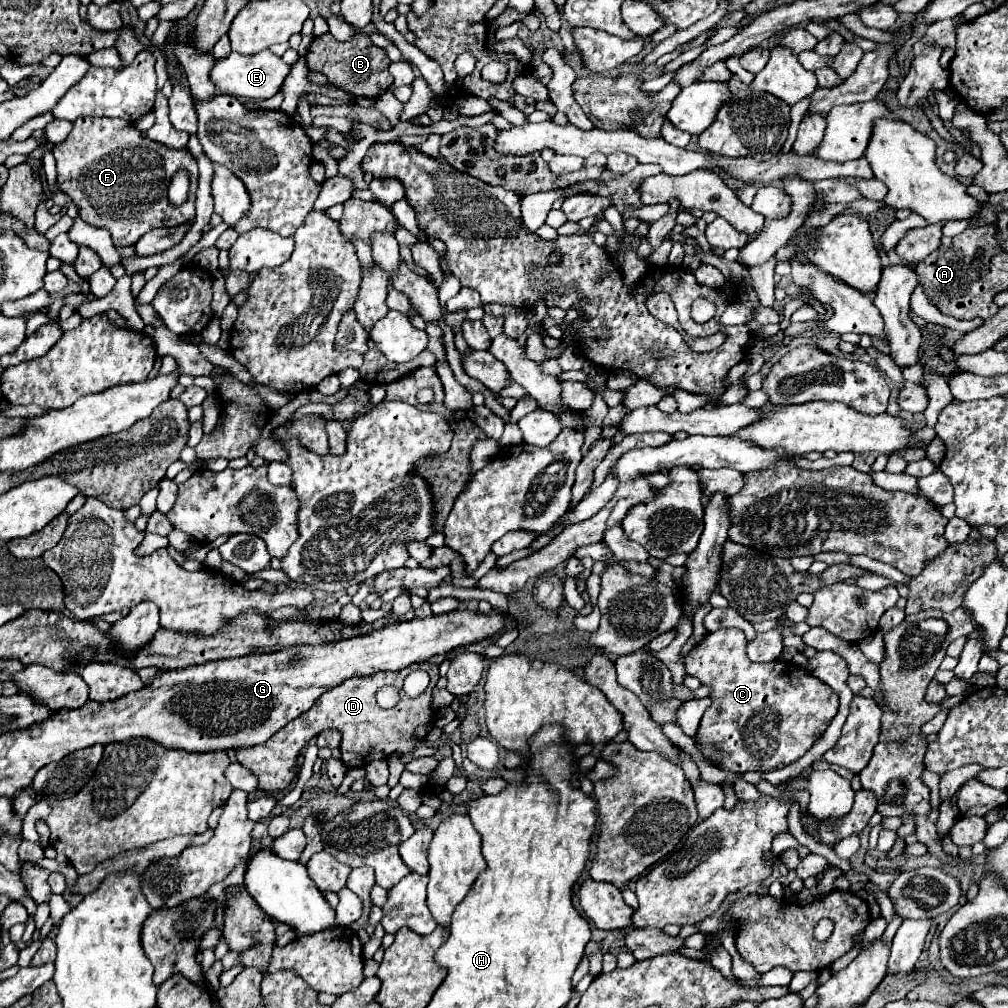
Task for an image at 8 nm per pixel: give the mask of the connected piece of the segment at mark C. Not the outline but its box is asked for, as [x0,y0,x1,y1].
[685,629,839,773]

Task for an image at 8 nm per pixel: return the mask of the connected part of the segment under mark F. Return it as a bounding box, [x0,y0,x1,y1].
[53,117,197,247]

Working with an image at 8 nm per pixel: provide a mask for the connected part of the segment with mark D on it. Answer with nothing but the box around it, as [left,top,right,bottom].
[237,661,439,791]

